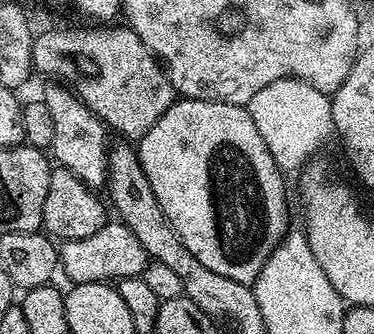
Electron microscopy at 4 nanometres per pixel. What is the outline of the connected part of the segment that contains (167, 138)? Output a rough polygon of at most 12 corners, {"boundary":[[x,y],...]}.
{"boundary":[[177,99],[140,166],[193,258],[250,286],[288,234],[251,112]]}

